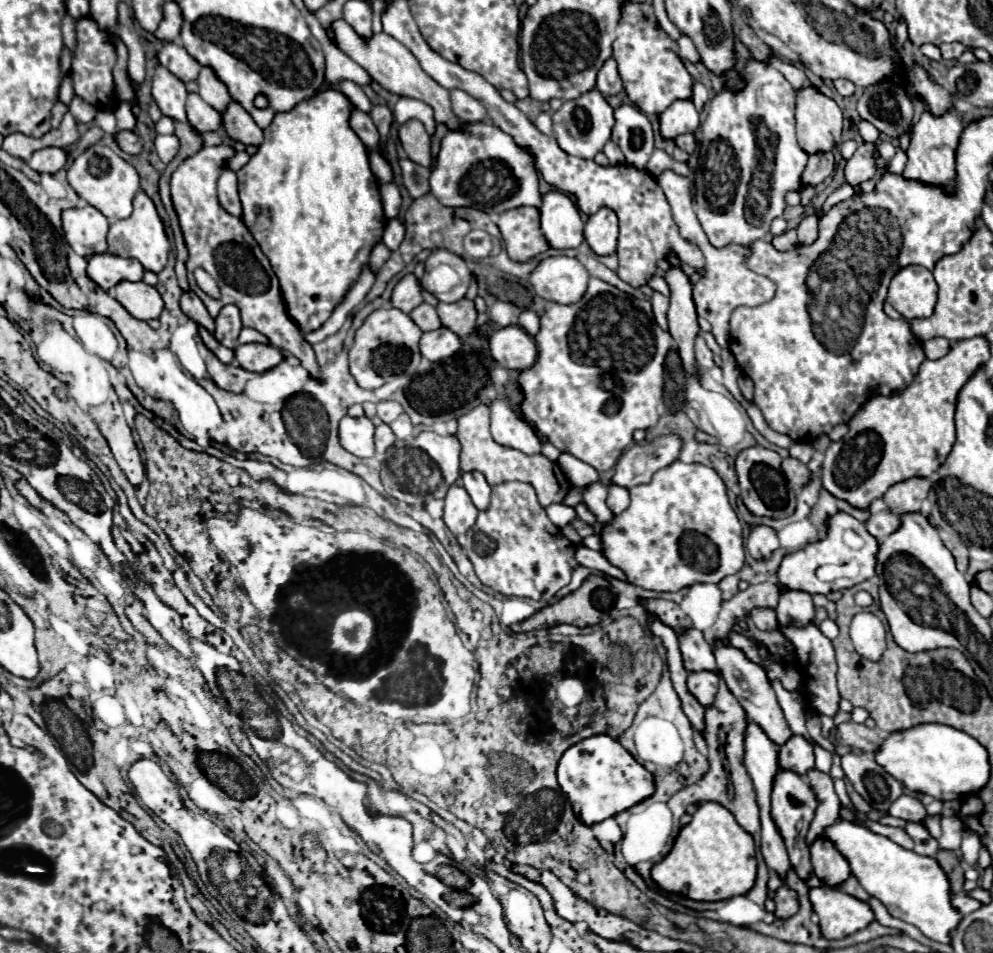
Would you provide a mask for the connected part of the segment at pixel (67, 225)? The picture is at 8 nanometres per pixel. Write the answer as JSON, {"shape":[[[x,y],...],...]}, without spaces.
{"shape":[[[94,206],[62,210],[62,230],[66,242],[78,256],[92,256],[106,252],[108,220]]]}

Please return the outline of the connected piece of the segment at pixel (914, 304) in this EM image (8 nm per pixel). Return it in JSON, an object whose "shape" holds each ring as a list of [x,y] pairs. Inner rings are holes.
{"shape":[[[906,266],[896,272],[888,288],[888,302],[902,318],[930,318],[936,306],[936,282],[930,270]]]}

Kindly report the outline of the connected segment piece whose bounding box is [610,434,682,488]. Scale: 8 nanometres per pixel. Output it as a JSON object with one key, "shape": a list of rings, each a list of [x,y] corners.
{"shape":[[[674,434],[660,436],[654,442],[634,444],[620,456],[610,482],[622,488],[646,484],[656,470],[672,464],[678,458],[680,446],[682,442]]]}

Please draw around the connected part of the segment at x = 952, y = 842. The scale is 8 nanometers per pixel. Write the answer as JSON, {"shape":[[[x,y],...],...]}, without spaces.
{"shape":[[[944,816],[940,822],[942,822],[942,838],[938,840],[940,848],[956,852],[960,848],[962,834],[964,834],[962,822],[956,816]]]}

